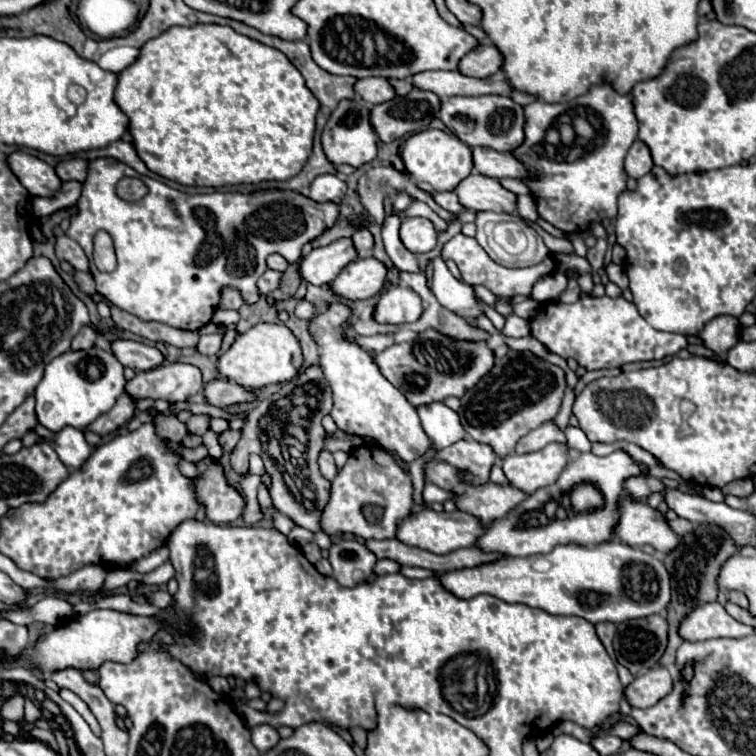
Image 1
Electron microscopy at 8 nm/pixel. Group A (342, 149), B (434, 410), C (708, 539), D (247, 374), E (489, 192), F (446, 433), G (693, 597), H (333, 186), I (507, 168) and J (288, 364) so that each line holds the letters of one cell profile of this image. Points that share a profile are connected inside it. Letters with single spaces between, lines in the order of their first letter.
A
B F
C G
D J
E
H
I

